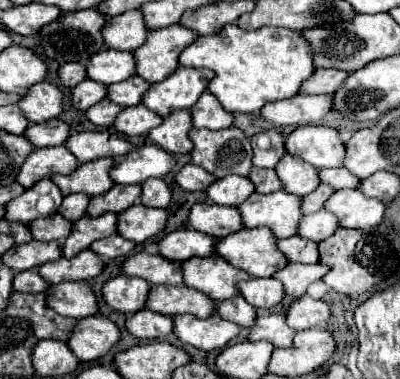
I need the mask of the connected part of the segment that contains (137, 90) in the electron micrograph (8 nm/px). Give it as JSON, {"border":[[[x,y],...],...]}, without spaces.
{"border":[[[134,75],[132,79],[128,79],[124,83],[108,85],[106,99],[110,99],[112,103],[116,103],[120,107],[132,107],[132,105],[124,105],[124,103],[140,103],[140,99],[148,87],[150,87],[150,83],[146,83],[142,77]]]}

